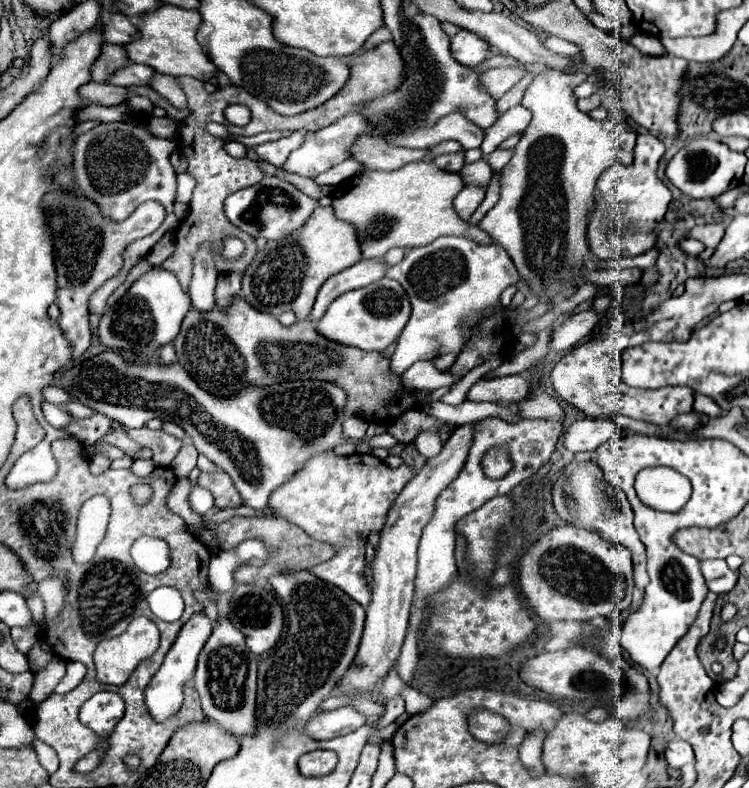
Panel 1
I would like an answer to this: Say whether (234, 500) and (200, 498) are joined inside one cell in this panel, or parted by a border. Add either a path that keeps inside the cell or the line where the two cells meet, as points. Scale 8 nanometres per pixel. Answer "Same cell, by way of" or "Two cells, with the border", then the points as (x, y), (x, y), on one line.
Two cells, with the border (201, 472), (200, 476), (198, 477), (199, 484), (203, 486), (204, 489), (209, 489), (213, 493), (213, 496), (215, 497), (215, 509)

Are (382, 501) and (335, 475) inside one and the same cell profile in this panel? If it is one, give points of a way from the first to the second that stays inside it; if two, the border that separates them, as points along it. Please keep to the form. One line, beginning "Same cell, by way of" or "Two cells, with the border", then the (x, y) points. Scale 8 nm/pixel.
Same cell, by way of (370, 502), (356, 480)

